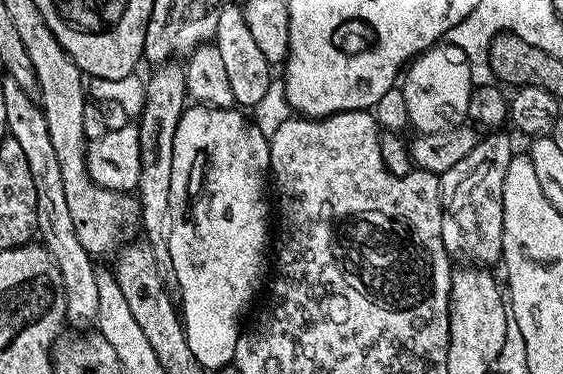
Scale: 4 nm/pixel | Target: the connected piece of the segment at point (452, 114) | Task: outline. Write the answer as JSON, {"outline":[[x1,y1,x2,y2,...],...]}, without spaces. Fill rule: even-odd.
{"outline":[[437,43,419,54,408,64,401,81,412,128,424,134,462,124,467,117,474,86,471,65,465,51,456,45]]}

